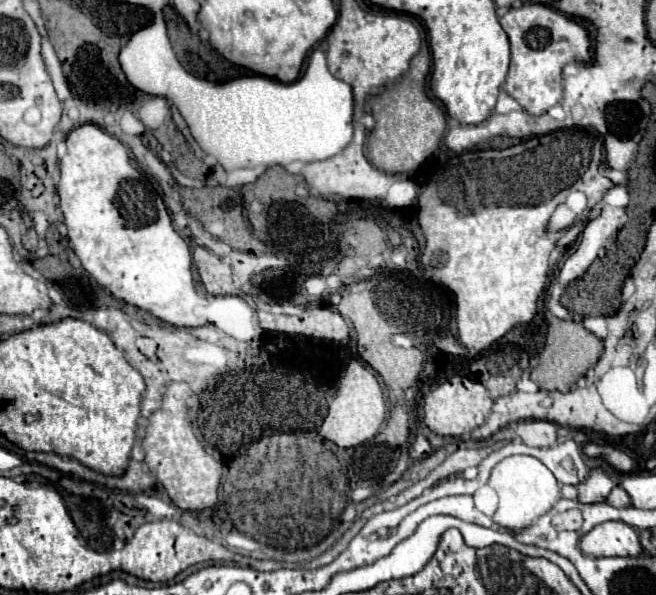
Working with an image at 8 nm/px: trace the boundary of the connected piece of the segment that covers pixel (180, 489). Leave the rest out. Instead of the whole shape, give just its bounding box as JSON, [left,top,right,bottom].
[142,382,222,512]

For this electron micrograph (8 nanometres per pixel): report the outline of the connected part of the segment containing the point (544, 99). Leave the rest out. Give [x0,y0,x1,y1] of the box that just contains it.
[500,4,590,116]

